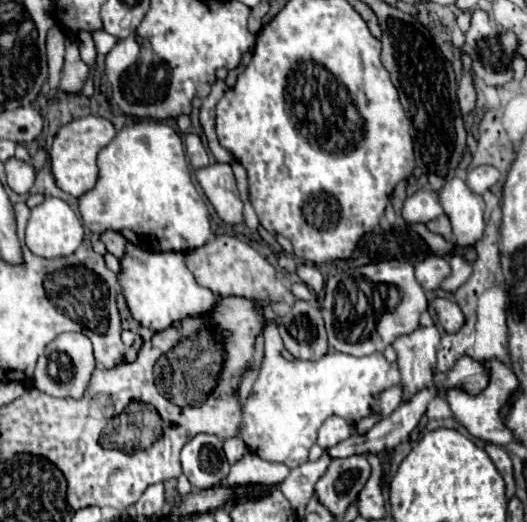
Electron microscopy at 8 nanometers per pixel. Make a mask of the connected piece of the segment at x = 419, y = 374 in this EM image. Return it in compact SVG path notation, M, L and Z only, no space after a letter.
M418 327L410 335L398 337L392 347L398 353L400 387L404 391L404 401L416 395L420 389L434 385L436 351L440 343L438 327Z

